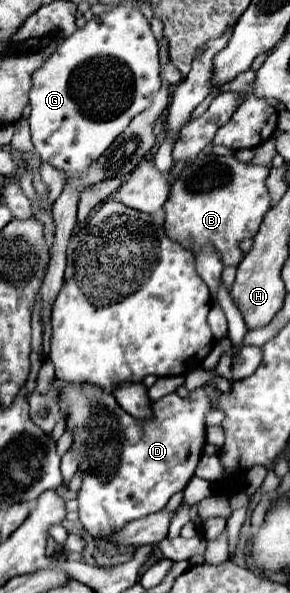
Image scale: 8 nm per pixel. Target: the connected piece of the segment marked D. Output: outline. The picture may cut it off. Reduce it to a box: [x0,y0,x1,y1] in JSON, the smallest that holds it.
[61,381,215,539]

